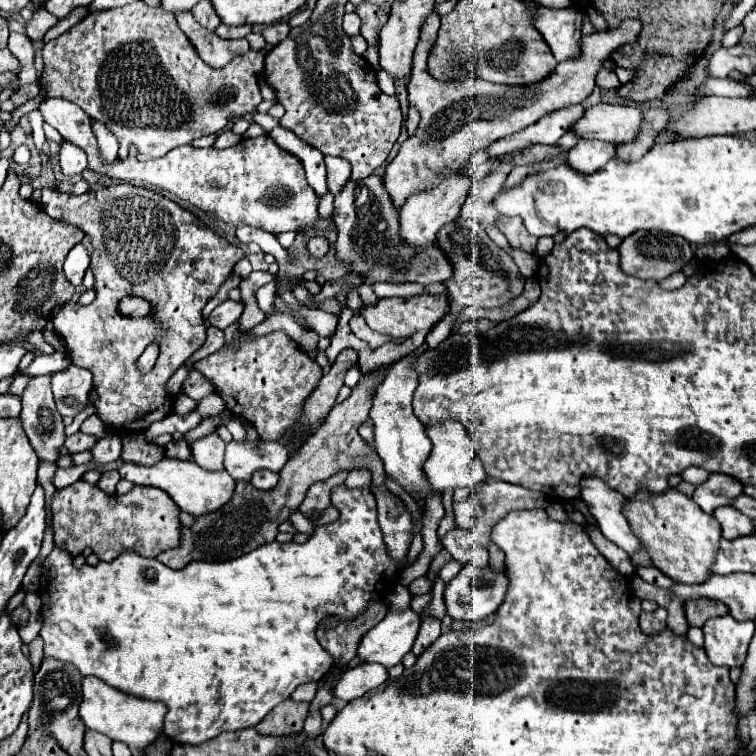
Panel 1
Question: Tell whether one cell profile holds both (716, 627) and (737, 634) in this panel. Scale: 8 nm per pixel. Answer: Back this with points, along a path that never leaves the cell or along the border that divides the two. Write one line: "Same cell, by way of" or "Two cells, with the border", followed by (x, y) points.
Same cell, by way of (726, 632)

